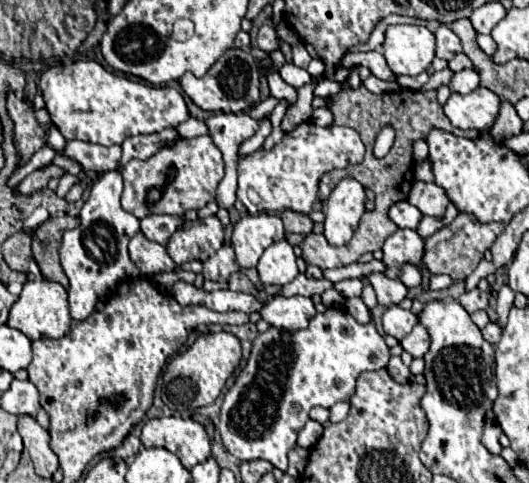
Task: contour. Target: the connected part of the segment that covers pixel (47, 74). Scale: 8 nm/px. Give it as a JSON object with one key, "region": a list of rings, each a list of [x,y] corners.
{"region":[[[78,61],[70,67],[50,67],[40,77],[40,89],[54,125],[68,141],[80,139],[100,145],[120,145],[124,137],[160,133],[166,127],[178,127],[190,117],[180,91],[120,77],[106,71],[96,61]]]}

